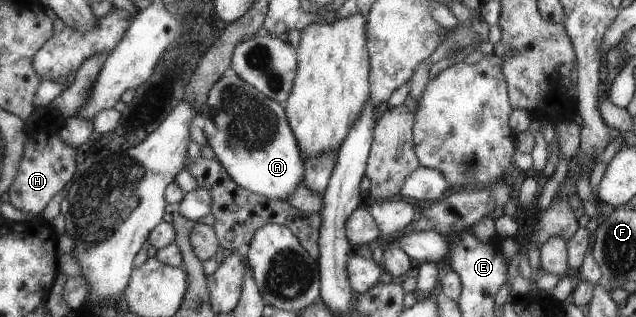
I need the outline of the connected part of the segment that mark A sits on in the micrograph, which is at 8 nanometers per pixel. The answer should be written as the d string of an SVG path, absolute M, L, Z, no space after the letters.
M238 75L222 76L208 90L205 104L199 110L199 122L206 138L206 143L214 152L225 172L241 188L249 192L266 196L270 199L281 200L291 196L299 181L303 182L305 170L303 154L296 142L296 138L288 125L287 115L282 103L261 94L254 86L246 83Z

